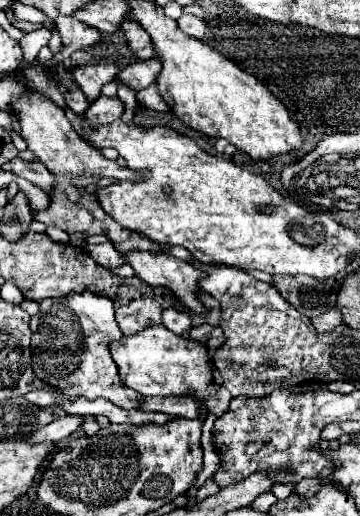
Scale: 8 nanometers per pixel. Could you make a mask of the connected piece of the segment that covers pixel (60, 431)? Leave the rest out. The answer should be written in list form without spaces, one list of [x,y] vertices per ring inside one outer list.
[[[65,415],[65,417],[57,417],[55,421],[39,427],[35,433],[31,433],[27,437],[27,441],[31,443],[45,443],[45,441],[51,441],[55,445],[59,445],[61,441],[65,441],[69,435],[81,431],[81,423],[83,419],[81,417],[71,417],[71,415]]]

